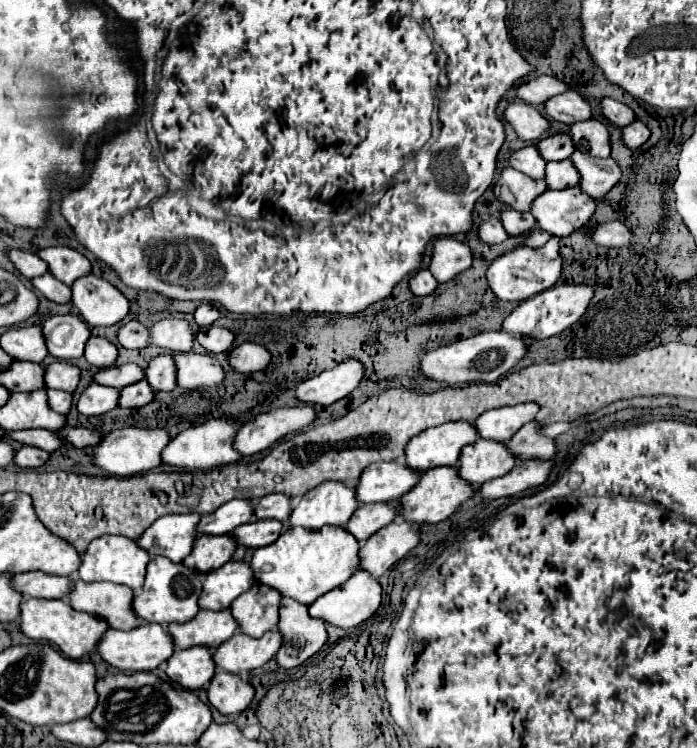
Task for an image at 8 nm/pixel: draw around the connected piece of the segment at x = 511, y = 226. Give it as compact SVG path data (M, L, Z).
M504 210L500 216L504 228L508 230L510 236L522 236L530 234L532 228L536 226L536 220L530 212L516 212L516 210Z

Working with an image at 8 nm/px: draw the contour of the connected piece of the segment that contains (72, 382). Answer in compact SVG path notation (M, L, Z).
M54 362L46 366L46 380L48 388L74 392L80 382L80 368L70 362Z

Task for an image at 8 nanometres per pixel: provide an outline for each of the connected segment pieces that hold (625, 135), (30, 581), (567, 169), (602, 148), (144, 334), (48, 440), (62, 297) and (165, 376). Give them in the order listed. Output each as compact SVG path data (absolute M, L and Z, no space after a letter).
M636 120L636 122L632 122L632 124L628 124L628 126L622 128L622 140L624 140L624 144L630 150L638 150L648 138L650 138L650 130L640 120Z
M40 570L22 572L20 576L14 574L14 588L32 598L66 598L72 592L72 586L74 578L70 576L56 576Z
M572 160L548 162L546 164L546 182L552 190L564 190L580 184L580 172L572 164Z
M586 120L586 122L576 122L570 128L572 142L576 150L588 152L598 158L608 158L610 156L610 132L604 122L600 120Z
M130 320L128 324L124 324L118 332L118 340L124 348L130 350L140 350L146 348L150 344L150 332L144 324L140 324L138 320Z
M36 428L36 430L18 430L18 432L10 432L8 434L12 440L20 442L20 444L28 444L28 446L36 446L42 448L46 452L54 452L58 450L64 442L62 438L54 432L54 430L46 430L46 428Z
M44 274L40 278L34 278L32 284L34 284L34 288L40 294L44 294L52 302L58 302L58 304L72 302L72 288L66 286L66 284L62 284L60 280L56 280L52 274Z
M160 354L150 360L146 368L146 380L154 390L172 392L178 386L176 380L176 364L172 354Z

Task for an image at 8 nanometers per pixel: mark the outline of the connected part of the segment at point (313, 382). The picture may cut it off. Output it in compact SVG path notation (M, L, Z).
M346 358L334 368L324 370L322 374L302 382L296 388L296 396L314 406L328 406L336 400L346 398L364 378L364 364L356 358Z

